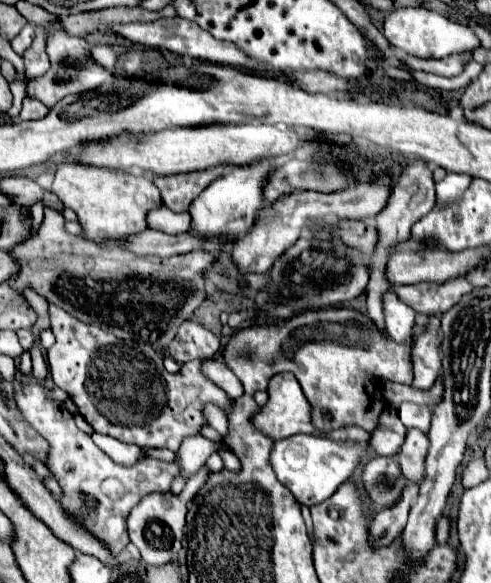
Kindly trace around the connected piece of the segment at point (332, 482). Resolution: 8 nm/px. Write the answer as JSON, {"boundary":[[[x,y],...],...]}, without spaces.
{"boundary":[[[295,434],[283,440],[277,440],[271,452],[271,464],[281,484],[285,484],[299,504],[311,508],[325,502],[335,488],[347,482],[361,462],[361,458],[369,452],[371,440],[367,444],[357,442],[337,442],[325,436],[309,436],[309,434]]]}

